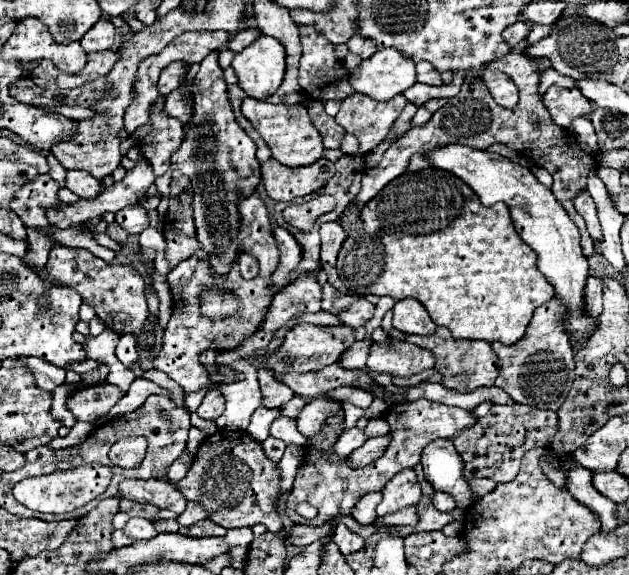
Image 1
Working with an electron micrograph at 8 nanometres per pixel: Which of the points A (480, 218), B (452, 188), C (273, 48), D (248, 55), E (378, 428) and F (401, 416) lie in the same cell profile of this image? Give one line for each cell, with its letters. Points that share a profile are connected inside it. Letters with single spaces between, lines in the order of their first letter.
A B
C D
E
F

